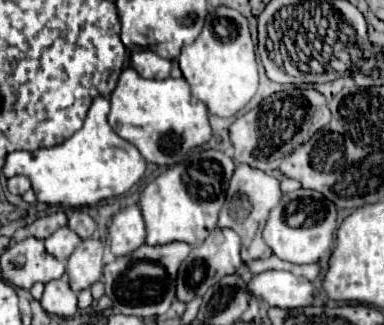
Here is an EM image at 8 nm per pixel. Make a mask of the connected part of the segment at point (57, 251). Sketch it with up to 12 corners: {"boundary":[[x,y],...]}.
{"boundary":[[68,226],[44,240],[46,250],[66,262],[80,238]]}

